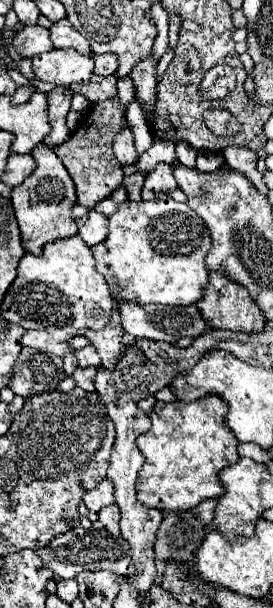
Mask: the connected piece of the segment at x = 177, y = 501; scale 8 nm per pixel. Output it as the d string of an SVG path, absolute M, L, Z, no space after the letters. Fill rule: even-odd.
M203 396L195 402L157 402L151 414L151 430L137 438L137 446L145 456L145 464L139 470L137 478L137 498L145 506L159 508L161 512L195 508L207 498L219 498L223 494L223 484L219 480L219 470L235 464L239 460L237 454L237 438L225 424L227 404L219 400L219 396Z

